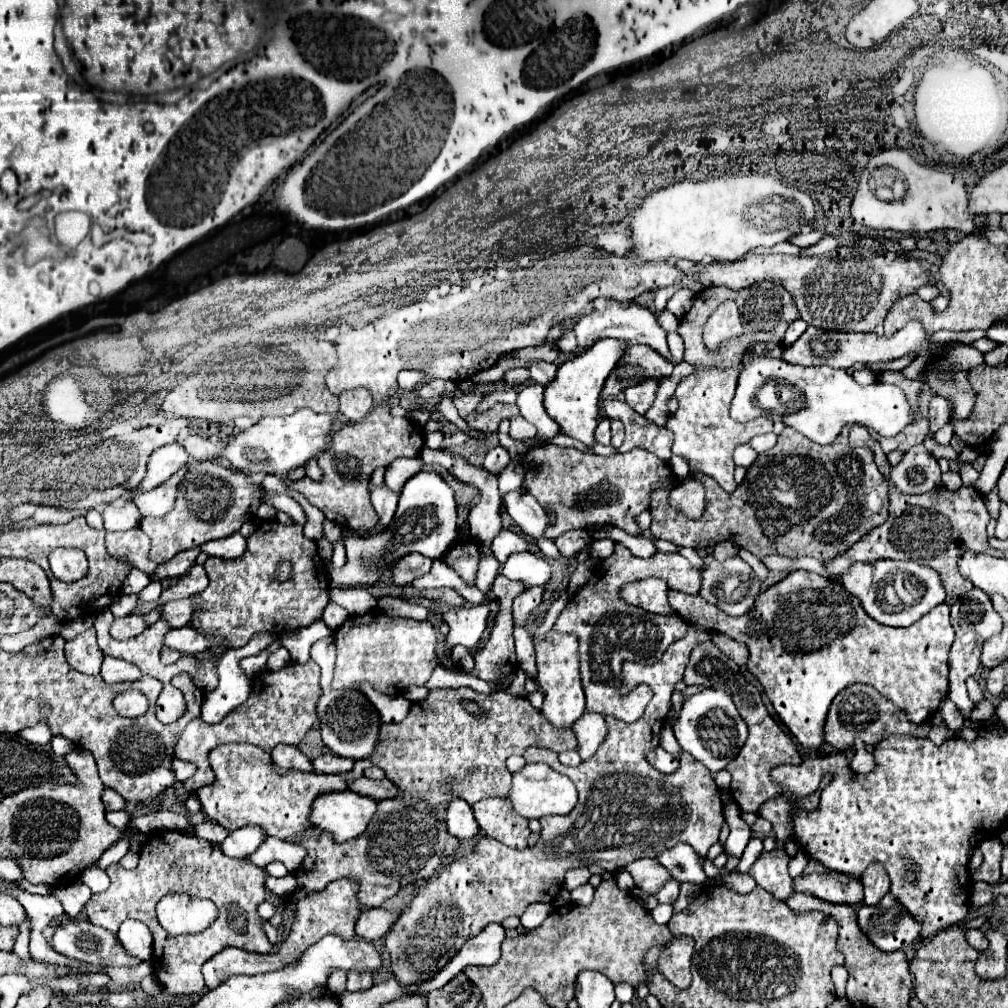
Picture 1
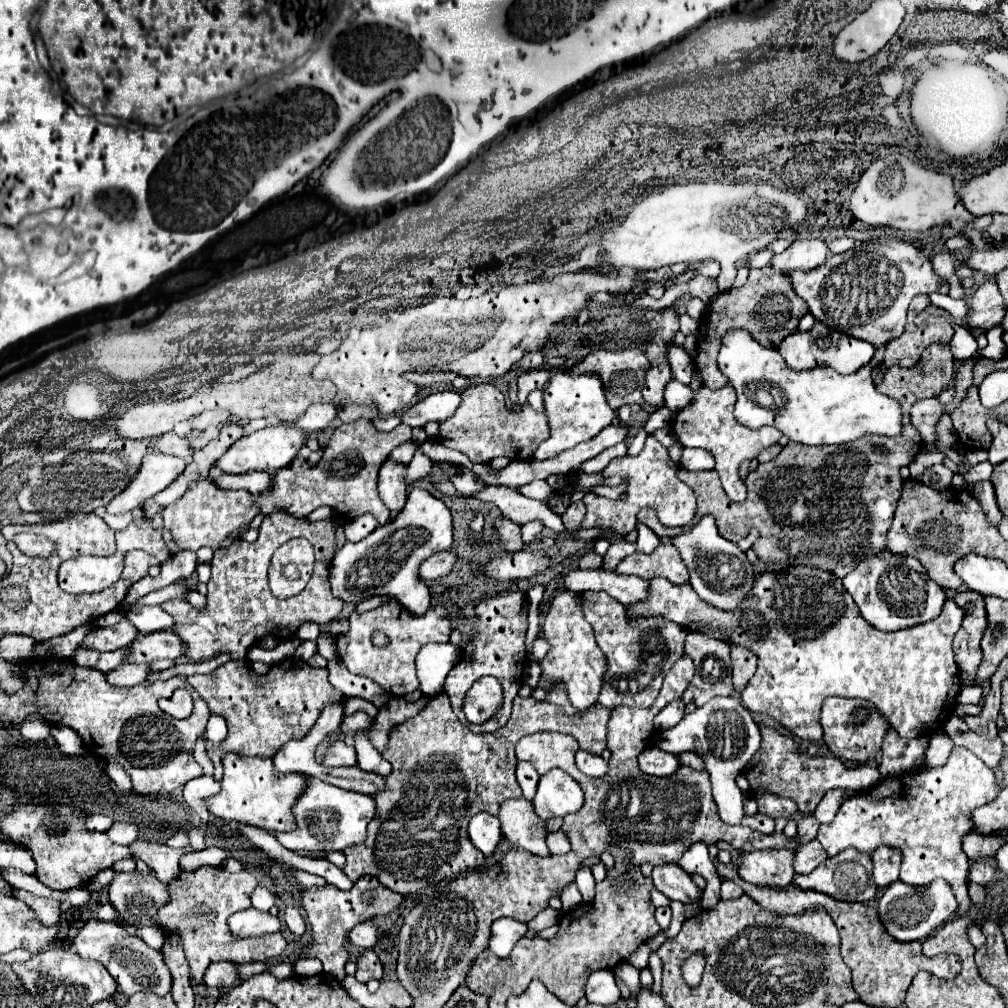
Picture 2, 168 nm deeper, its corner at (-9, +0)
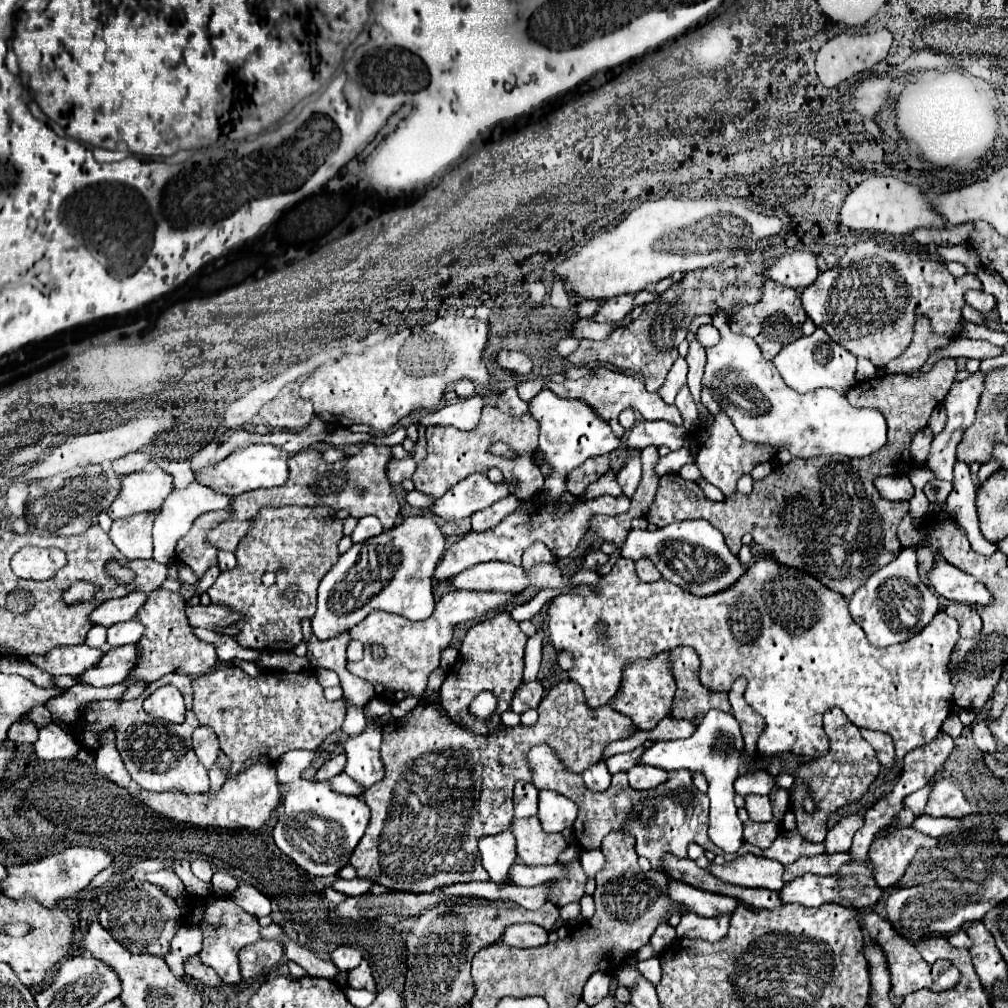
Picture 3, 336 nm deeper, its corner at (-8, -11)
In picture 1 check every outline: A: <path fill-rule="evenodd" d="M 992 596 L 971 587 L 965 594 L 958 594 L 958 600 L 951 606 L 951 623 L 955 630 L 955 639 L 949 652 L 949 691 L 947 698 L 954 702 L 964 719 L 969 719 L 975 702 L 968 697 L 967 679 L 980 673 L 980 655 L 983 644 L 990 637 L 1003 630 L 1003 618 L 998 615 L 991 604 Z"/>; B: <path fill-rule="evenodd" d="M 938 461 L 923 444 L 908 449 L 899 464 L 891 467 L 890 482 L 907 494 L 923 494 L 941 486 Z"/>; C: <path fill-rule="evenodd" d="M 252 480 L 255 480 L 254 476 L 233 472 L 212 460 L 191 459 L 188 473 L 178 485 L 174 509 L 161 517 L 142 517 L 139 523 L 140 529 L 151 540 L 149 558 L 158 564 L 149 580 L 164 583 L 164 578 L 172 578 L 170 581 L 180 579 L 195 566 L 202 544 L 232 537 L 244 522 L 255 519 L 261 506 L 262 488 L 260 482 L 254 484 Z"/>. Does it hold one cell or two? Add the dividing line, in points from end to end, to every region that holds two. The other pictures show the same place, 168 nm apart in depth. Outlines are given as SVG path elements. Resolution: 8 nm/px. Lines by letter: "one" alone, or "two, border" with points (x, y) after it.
A: one
B: one
C: two, border (199, 547), (195, 546), (179, 551), (158, 565)

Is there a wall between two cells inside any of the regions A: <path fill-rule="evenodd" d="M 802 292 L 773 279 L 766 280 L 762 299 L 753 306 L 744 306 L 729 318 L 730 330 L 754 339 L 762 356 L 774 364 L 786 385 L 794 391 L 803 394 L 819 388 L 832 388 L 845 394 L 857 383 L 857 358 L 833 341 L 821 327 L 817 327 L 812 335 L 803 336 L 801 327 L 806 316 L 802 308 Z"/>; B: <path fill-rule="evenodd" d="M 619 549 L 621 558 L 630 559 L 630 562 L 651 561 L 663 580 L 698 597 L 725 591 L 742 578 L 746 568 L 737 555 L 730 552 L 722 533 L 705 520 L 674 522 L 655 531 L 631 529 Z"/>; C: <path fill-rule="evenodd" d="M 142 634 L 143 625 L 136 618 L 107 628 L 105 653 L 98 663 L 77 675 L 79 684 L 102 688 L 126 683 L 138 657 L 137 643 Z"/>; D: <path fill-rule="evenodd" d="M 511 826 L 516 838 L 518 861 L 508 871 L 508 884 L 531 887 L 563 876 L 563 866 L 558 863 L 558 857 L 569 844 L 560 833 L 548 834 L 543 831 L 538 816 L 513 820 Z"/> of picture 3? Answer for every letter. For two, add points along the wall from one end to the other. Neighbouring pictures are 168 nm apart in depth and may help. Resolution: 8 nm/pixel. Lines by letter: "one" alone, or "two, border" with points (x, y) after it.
A: two, border (803, 336), (788, 343), (771, 362)
B: one
C: two, border (136, 645), (130, 643), (107, 647)
D: two, border (518, 861), (520, 860), (528, 865), (558, 863)

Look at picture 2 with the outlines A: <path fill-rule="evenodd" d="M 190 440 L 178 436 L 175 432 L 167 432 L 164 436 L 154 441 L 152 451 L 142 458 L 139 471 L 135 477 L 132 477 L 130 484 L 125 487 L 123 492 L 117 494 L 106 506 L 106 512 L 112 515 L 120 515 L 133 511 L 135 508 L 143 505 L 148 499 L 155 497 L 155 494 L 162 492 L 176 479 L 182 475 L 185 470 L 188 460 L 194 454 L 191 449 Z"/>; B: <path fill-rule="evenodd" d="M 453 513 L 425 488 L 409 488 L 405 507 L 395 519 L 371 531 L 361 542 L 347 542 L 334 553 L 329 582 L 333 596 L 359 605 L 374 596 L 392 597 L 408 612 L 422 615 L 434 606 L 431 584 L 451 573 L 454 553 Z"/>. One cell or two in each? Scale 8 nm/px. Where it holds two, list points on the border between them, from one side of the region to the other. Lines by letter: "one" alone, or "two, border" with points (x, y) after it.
A: two, border (153, 450), (156, 448), (164, 453), (180, 456), (187, 460)
B: two, border (452, 550), (433, 553), (419, 565), (417, 570), (418, 576), (429, 585)

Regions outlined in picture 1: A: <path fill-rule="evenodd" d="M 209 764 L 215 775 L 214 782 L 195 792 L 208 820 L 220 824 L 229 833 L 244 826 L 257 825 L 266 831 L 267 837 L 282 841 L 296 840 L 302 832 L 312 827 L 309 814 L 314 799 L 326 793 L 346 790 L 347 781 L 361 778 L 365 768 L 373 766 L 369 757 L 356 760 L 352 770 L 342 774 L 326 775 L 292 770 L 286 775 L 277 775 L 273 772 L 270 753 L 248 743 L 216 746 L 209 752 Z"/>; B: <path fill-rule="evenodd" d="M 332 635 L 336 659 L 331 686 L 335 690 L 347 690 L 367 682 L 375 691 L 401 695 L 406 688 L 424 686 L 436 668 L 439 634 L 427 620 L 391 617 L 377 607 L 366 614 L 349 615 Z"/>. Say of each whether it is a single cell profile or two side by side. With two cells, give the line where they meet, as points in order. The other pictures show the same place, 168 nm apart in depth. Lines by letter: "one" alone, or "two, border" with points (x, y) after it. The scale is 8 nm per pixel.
A: one
B: one

